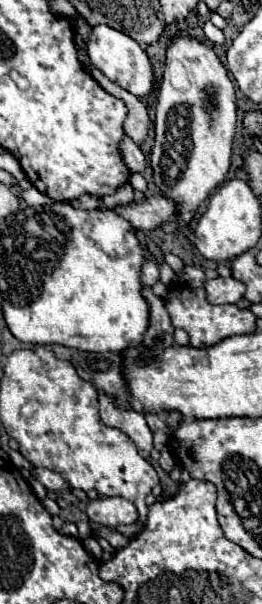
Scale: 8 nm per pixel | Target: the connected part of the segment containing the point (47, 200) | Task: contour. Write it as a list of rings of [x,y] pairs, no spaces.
[[[34,187],[24,189],[24,191],[18,191],[18,195],[22,195],[22,197],[26,199],[26,203],[32,205],[32,207],[38,207],[38,205],[52,205],[52,203],[54,203],[52,197],[48,197],[46,193],[40,193],[40,191],[34,189]]]

